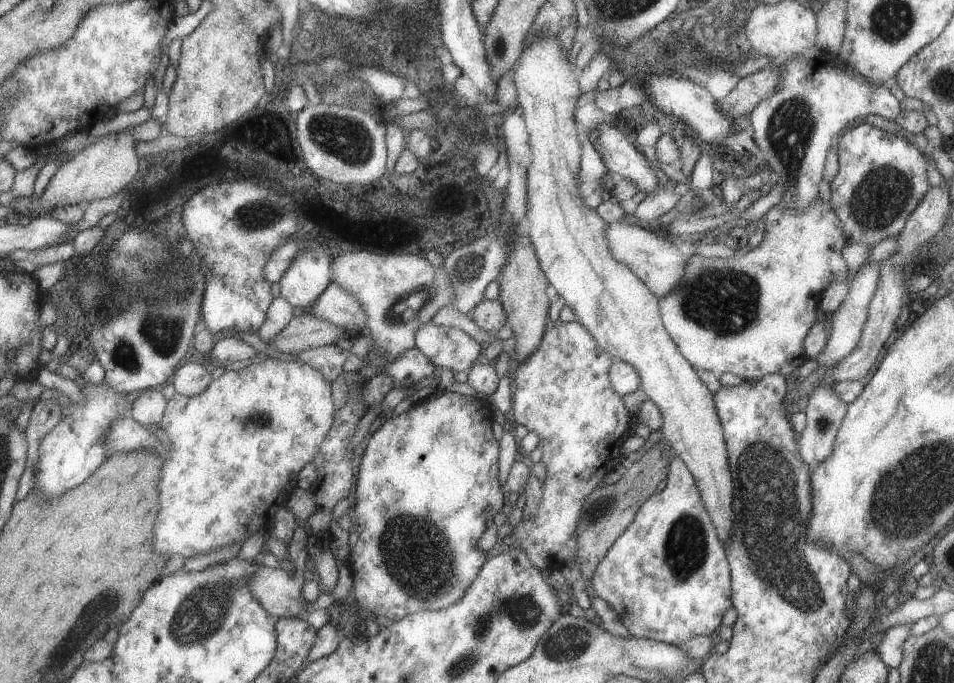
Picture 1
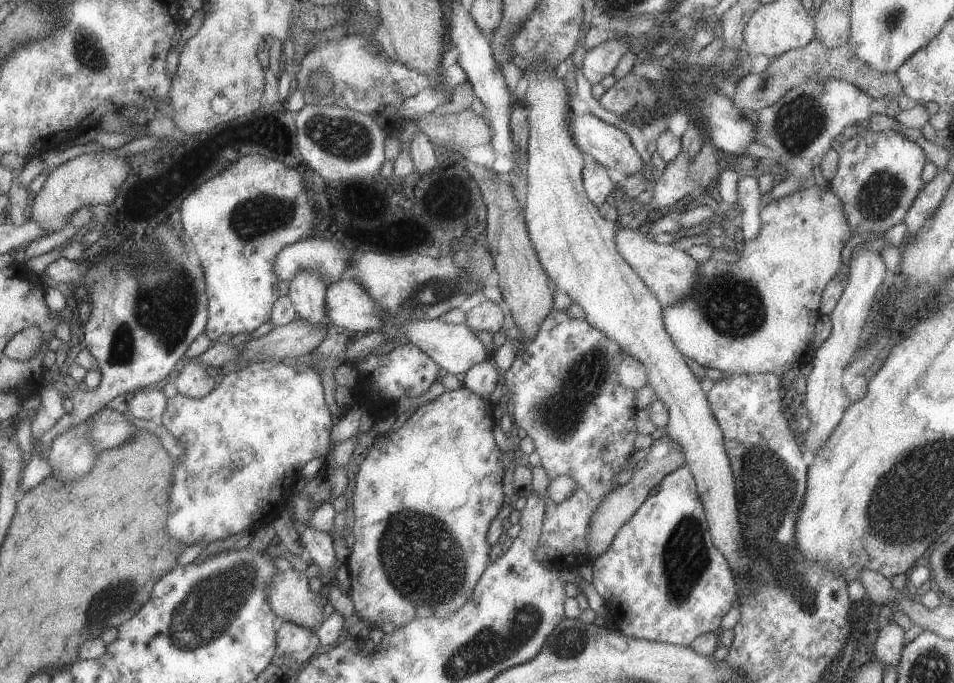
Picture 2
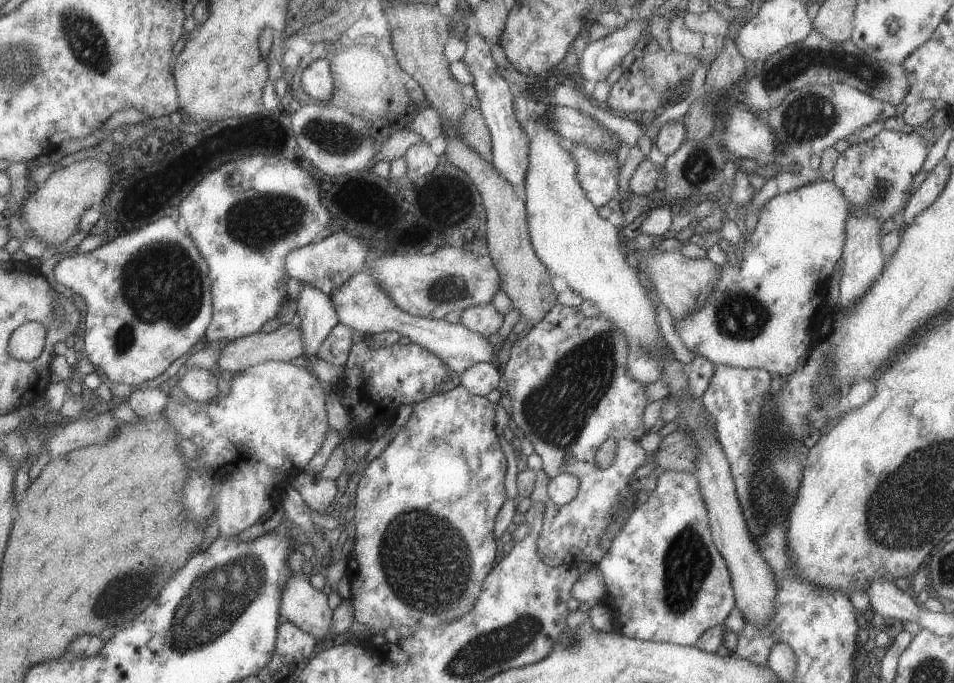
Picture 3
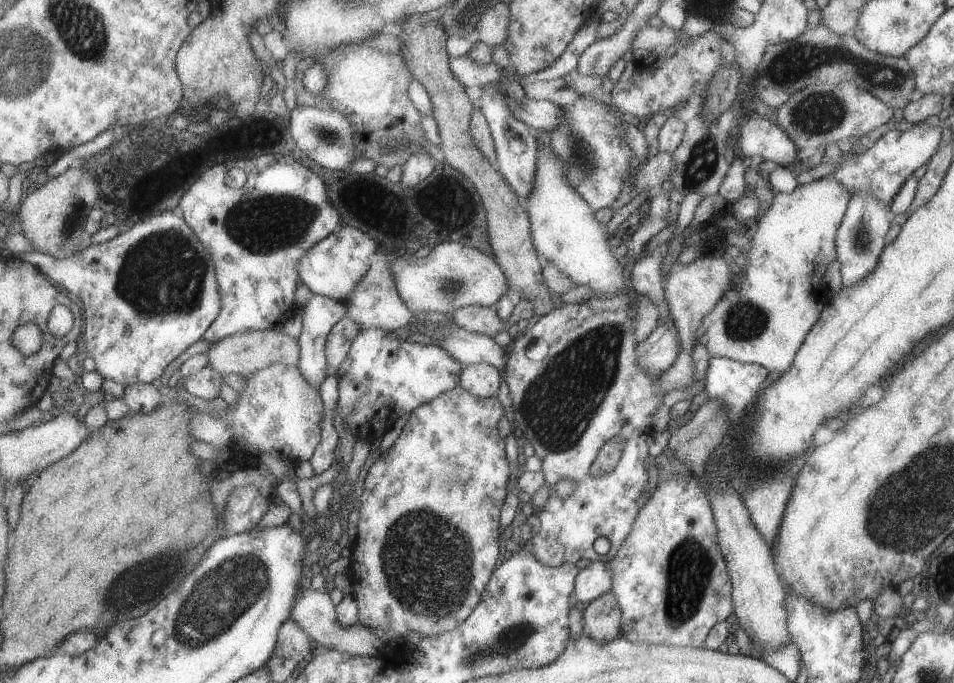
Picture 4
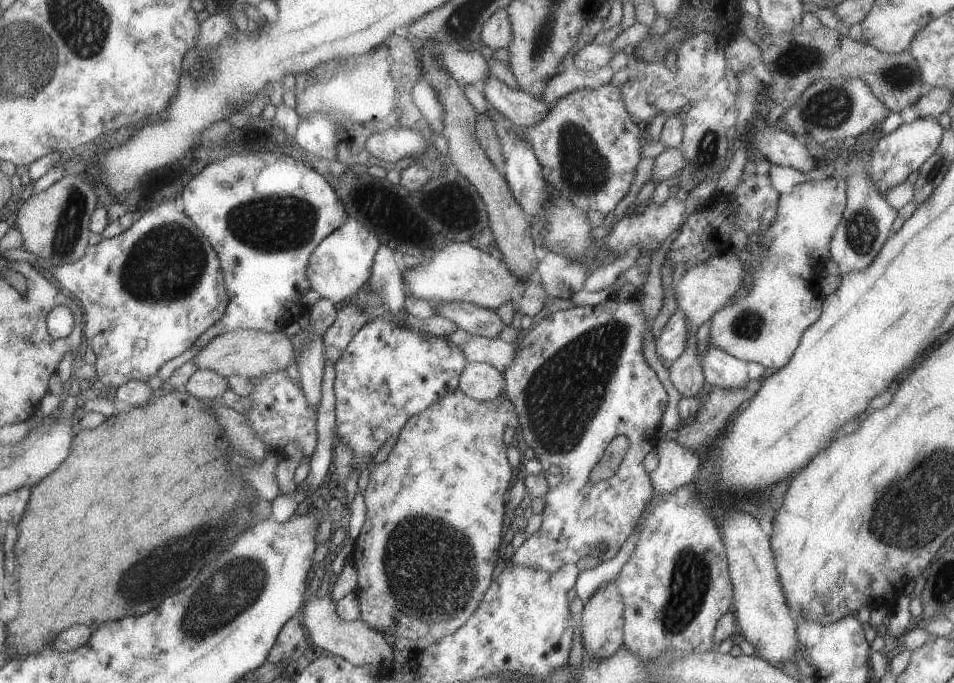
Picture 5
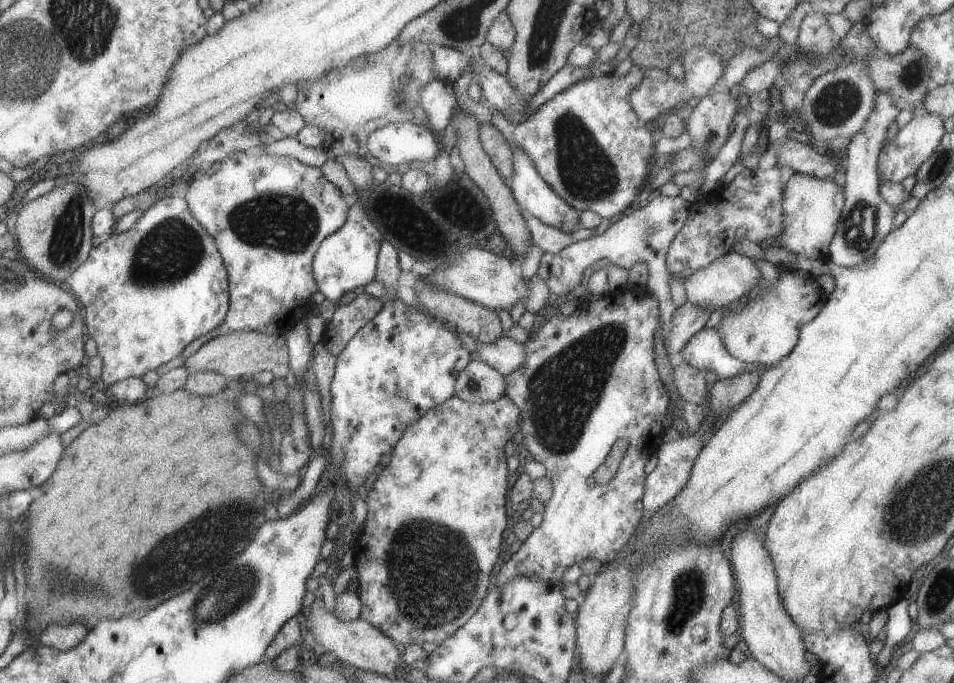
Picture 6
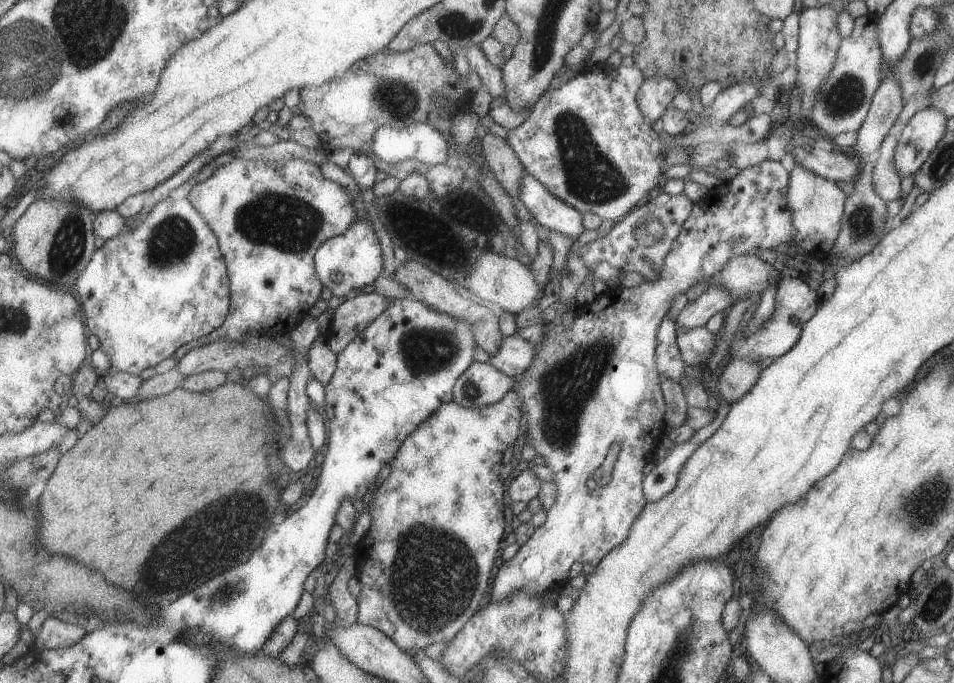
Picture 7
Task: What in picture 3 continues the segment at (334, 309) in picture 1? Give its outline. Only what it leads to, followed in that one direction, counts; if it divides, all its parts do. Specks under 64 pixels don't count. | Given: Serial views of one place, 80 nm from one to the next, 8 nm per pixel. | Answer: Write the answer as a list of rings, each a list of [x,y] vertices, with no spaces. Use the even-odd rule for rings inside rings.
[[[367,269],[347,278],[343,286],[331,294],[330,300],[333,302],[339,324],[345,324],[351,330],[361,332],[364,336],[394,331],[401,336],[403,341],[421,346],[431,354],[435,354],[437,358],[441,358],[441,362],[453,372],[455,377],[461,376],[463,371],[473,364],[498,365],[499,361],[496,358],[498,350],[489,344],[487,338],[468,330],[460,323],[448,324],[441,319],[415,317],[403,312],[401,308],[393,306],[393,302],[387,298],[387,294],[377,284],[373,284],[373,278]]]

